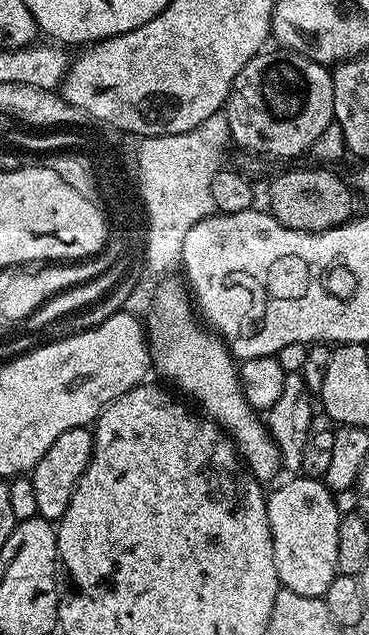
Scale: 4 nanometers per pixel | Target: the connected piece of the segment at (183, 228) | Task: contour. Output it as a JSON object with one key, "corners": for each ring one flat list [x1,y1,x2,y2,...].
{"corners":[[223,111,209,115,205,123,193,131,185,131,177,139,164,139,158,144,148,141,142,151,142,185,147,207,155,215,151,218,151,268,173,269,173,255,185,235,189,235,189,227,216,212,213,191,209,191,209,186,215,172,224,164,223,148,230,141,229,119]]}

